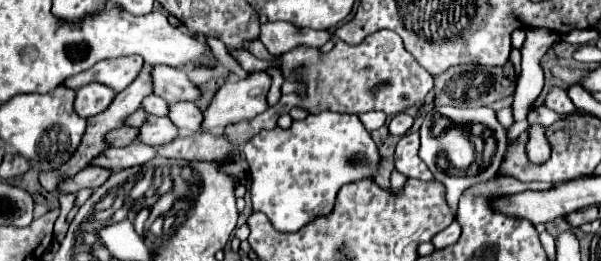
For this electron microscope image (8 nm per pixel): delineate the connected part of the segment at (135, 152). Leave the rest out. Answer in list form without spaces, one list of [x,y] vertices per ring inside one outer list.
[[[130,143],[130,145],[120,147],[120,149],[116,149],[116,147],[104,149],[98,157],[94,157],[90,161],[90,165],[110,169],[110,171],[118,171],[118,169],[144,165],[150,159],[154,159],[154,155],[156,155],[154,147],[146,147],[144,143]]]

